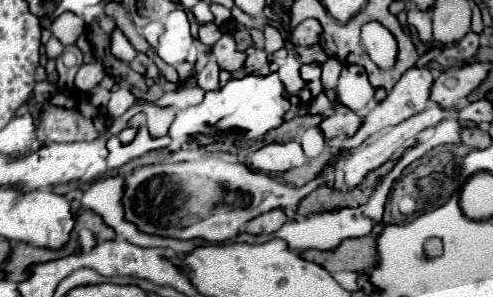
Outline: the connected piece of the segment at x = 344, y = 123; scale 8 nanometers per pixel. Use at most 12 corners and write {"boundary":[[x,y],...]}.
{"boundary":[[342,104],[322,120],[326,138],[352,136],[362,120]]}

